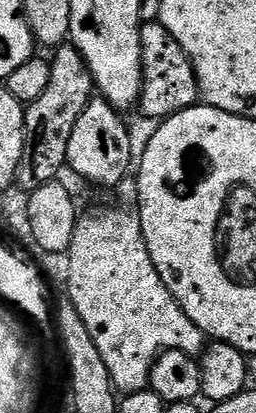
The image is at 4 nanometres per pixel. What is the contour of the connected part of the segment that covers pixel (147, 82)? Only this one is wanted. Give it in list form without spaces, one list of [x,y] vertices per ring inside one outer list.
[[[158,20],[145,21],[141,31],[142,50],[144,52],[144,93],[138,103],[148,118],[163,120],[197,105],[201,97],[197,71],[192,66],[192,59],[174,40],[174,36]]]

